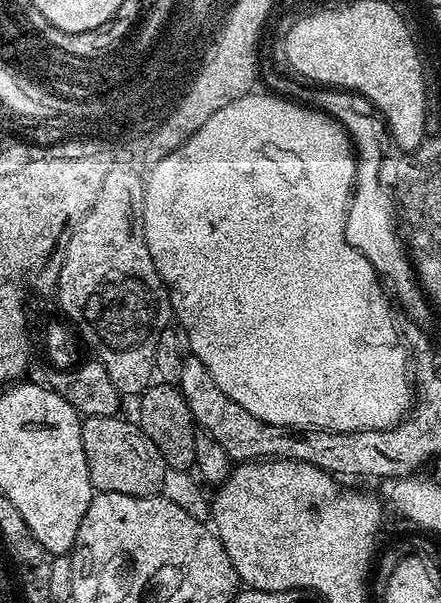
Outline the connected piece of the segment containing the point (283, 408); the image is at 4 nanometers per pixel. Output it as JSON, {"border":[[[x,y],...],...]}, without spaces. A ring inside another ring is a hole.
{"border":[[[275,93],[256,94],[246,94],[225,108],[218,109],[211,123],[184,147],[184,151],[160,163],[149,184],[148,200],[142,216],[144,237],[160,279],[168,289],[175,322],[177,319],[184,326],[188,334],[187,350],[196,355],[202,365],[206,365],[218,389],[222,389],[230,401],[238,401],[246,413],[270,425],[285,429],[297,427],[300,433],[385,431],[397,427],[411,411],[414,402],[414,367],[410,355],[408,359],[407,349],[400,344],[400,335],[396,332],[396,323],[388,308],[389,296],[380,276],[370,261],[366,261],[366,257],[362,257],[362,253],[358,253],[358,249],[346,241],[344,230],[348,205],[352,202],[352,192],[356,186],[357,154],[353,150],[353,143],[340,123],[316,107],[303,107],[300,103],[294,103],[298,101]]]}

